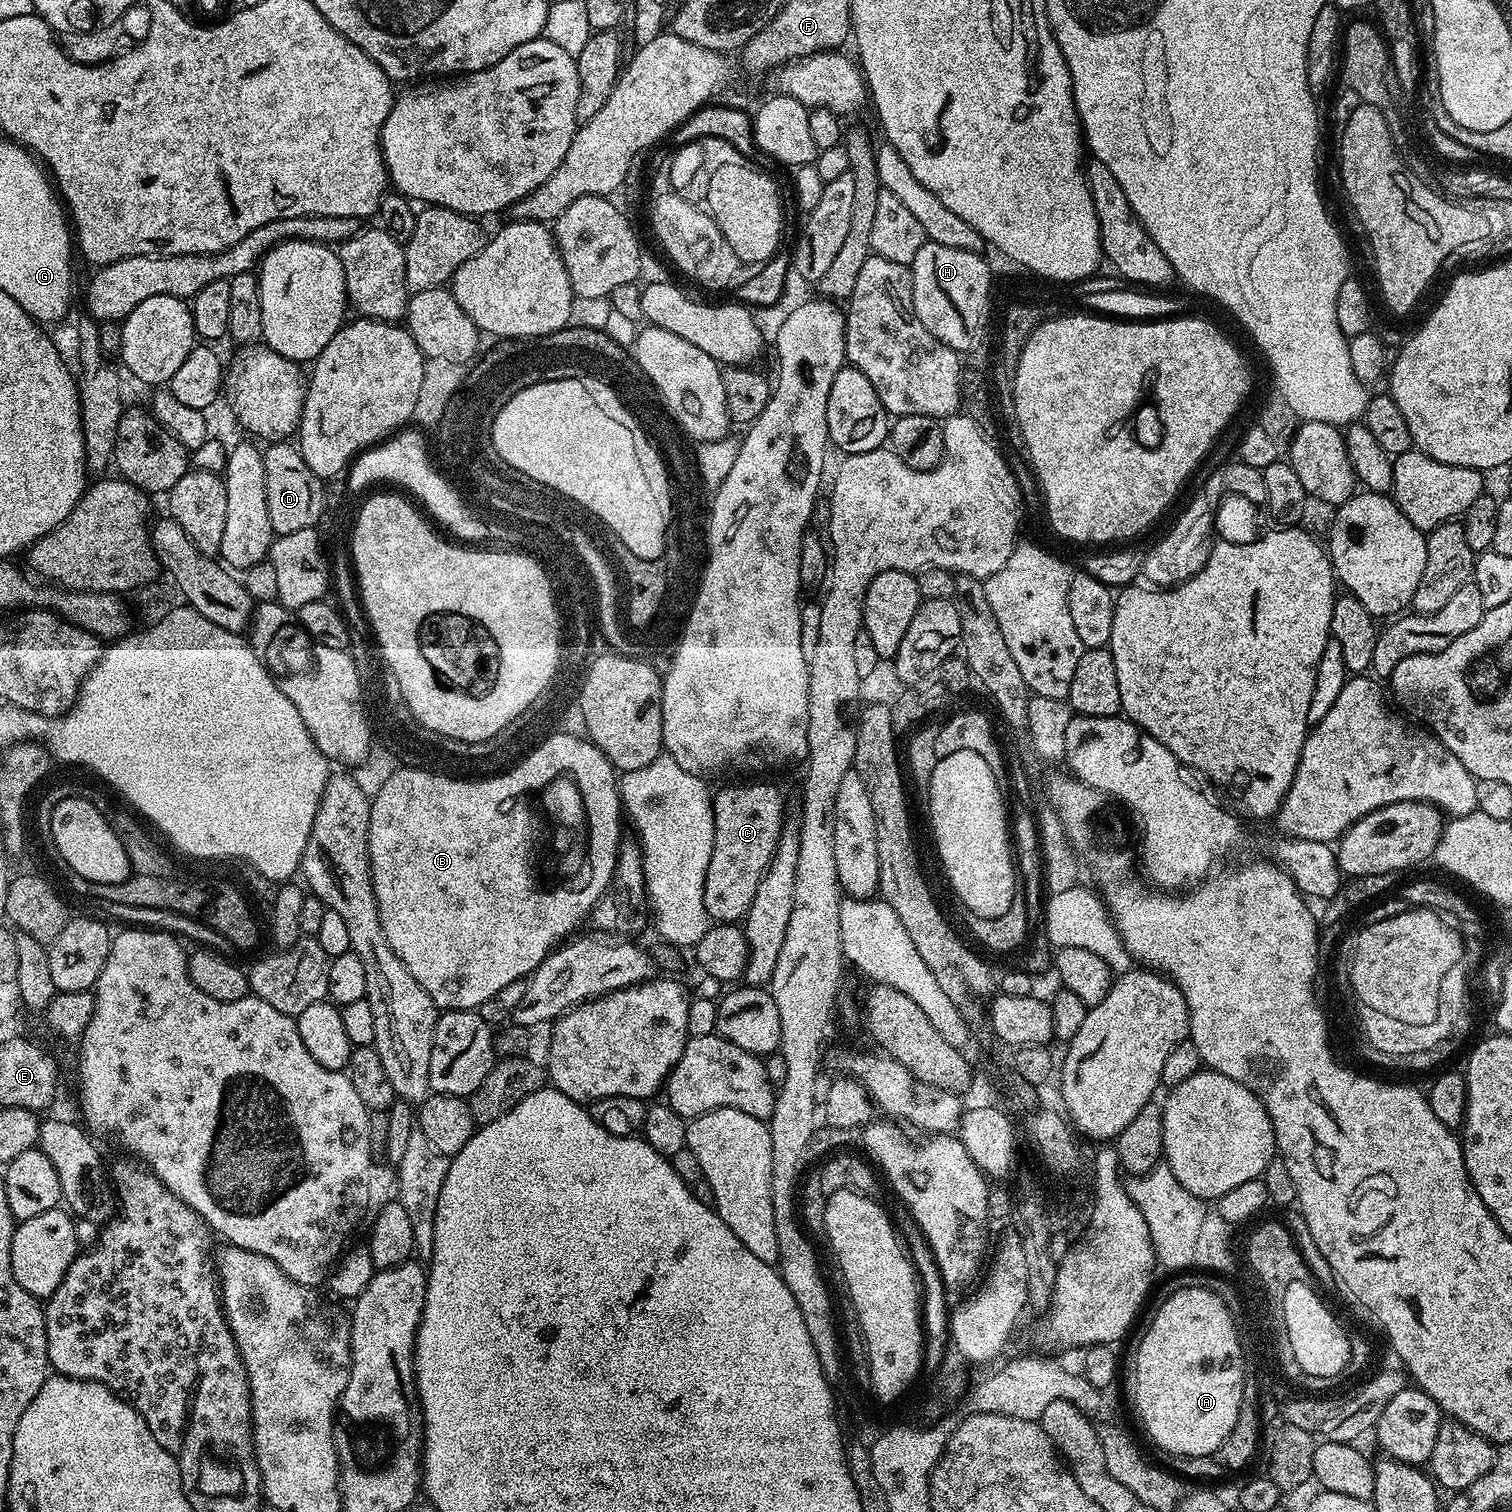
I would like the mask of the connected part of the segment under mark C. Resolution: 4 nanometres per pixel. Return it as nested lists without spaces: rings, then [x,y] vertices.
[[[736,784],[733,788],[724,788],[718,791],[712,797],[712,811],[714,814],[714,822],[716,826],[716,837],[714,838],[714,850],[710,856],[710,866],[706,872],[706,882],[704,883],[704,901],[706,902],[706,910],[709,917],[713,921],[721,924],[734,924],[743,921],[748,915],[750,906],[754,902],[754,890],[758,890],[761,878],[764,877],[764,871],[770,866],[770,862],[776,854],[776,847],[780,842],[780,835],[784,830],[786,817],[784,817],[784,796],[772,784]]]

